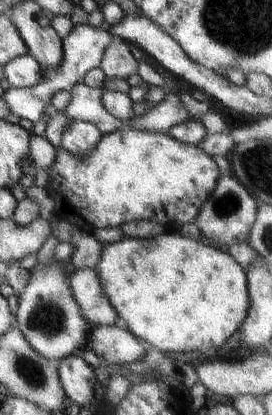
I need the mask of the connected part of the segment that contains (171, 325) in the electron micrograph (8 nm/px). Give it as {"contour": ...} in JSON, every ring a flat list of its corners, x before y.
{"contour":[[173,230,150,239,137,239,125,236,120,242,105,243,103,250,101,250,101,258,95,268,95,272,97,272,97,276,99,277,101,290,105,292,105,296,109,299,111,306,114,306,114,309,117,311,121,324,129,329,137,338,149,342,152,347,170,356,181,356,186,359,190,356,209,357,213,355,213,352,219,350,235,332,240,330,251,306,246,270,243,270,229,256,225,248,218,249,206,246,200,240,187,238,187,236,182,236,179,232]]}

